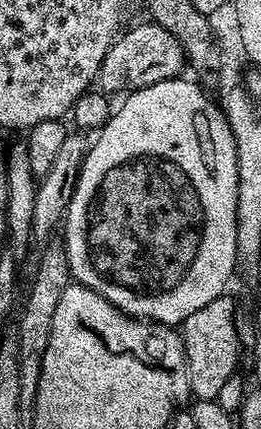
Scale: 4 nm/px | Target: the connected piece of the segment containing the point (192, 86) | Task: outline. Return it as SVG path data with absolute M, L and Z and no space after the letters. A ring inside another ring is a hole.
M181 76L179 78L167 78L158 84L150 84L141 90L133 90L123 99L125 100L121 106L115 107L114 113L108 122L105 124L104 129L95 135L96 143L87 147L84 155L84 163L80 165L80 173L76 176L76 186L72 188L72 196L68 199L68 212L62 219L62 234L64 230L64 239L62 245L68 263L70 264L70 272L73 279L79 285L90 288L94 292L98 292L98 296L102 296L106 300L110 300L110 304L114 304L119 308L123 314L129 315L133 318L143 318L149 322L161 322L164 326L171 326L173 328L179 327L187 318L194 316L194 312L198 312L198 308L208 304L210 300L221 297L225 293L224 290L228 286L228 281L232 278L232 269L238 266L238 259L236 256L236 213L238 212L238 160L236 159L236 145L234 144L234 136L230 132L230 124L228 119L224 116L224 111L219 105L216 106L208 99L208 94L196 82L187 82L187 77Z

